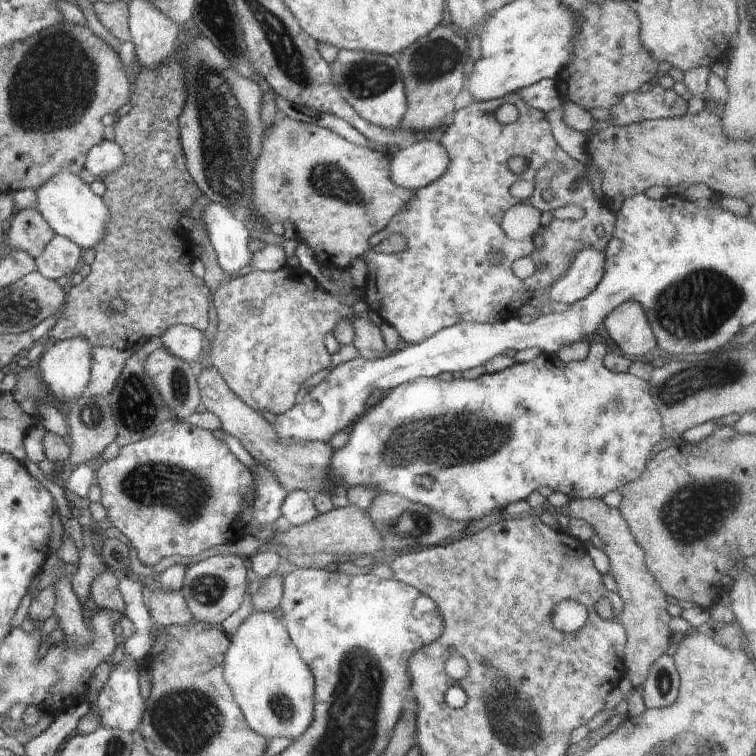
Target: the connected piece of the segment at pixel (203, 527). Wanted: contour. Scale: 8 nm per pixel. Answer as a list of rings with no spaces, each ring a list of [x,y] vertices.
[[[170,417],[162,421],[155,432],[148,438],[143,438],[131,445],[124,445],[120,448],[119,454],[115,459],[100,461],[95,474],[96,483],[100,486],[102,495],[100,504],[104,506],[107,517],[110,518],[110,522],[112,522],[113,526],[118,528],[118,530],[130,540],[130,546],[133,548],[132,550],[134,550],[134,552],[136,551],[136,559],[140,560],[140,562],[147,567],[152,568],[156,566],[163,558],[168,558],[168,556],[192,558],[212,547],[224,545],[225,543],[233,543],[238,538],[247,534],[246,526],[240,527],[240,518],[243,510],[246,511],[247,507],[250,507],[255,499],[255,493],[257,492],[255,478],[250,474],[249,468],[245,467],[242,461],[237,460],[236,456],[232,454],[228,445],[213,435],[213,431],[201,429],[193,425],[189,420],[183,421]]]

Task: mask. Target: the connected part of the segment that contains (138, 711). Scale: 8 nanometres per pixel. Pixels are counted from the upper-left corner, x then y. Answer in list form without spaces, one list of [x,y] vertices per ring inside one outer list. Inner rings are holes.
[[[123,657],[124,660],[116,660],[116,670],[111,672],[110,677],[99,691],[95,702],[90,704],[91,708],[99,714],[99,721],[102,727],[118,729],[127,733],[137,730],[140,719],[145,711],[145,702],[140,696],[140,686],[138,683],[138,668],[132,661]]]

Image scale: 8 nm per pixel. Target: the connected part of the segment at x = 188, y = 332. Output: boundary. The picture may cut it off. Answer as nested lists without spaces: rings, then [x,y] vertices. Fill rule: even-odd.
[[[172,325],[161,336],[162,347],[183,361],[195,360],[205,349],[201,346],[202,332],[188,325]]]

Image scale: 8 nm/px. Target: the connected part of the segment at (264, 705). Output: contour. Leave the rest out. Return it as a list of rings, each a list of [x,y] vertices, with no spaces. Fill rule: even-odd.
[[[253,611],[241,623],[236,633],[229,637],[229,645],[224,653],[223,678],[248,726],[267,740],[282,736],[294,740],[304,734],[313,719],[314,677],[290,640],[285,622],[277,618],[274,611]]]

